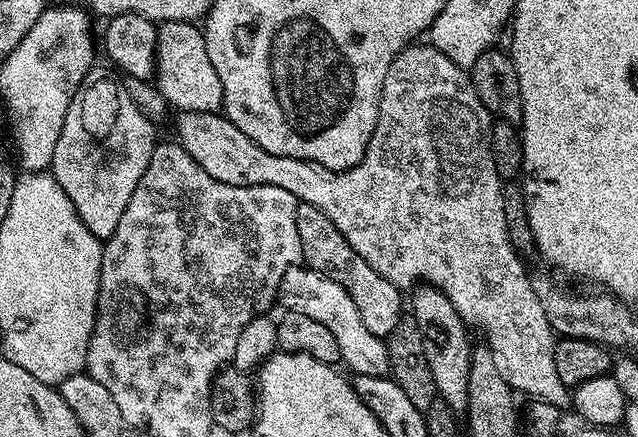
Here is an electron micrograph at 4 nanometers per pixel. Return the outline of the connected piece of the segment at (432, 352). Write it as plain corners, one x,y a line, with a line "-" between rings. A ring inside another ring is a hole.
420,285
412,293
410,318
418,321
418,329
422,329
422,345
426,349
426,362
430,365
430,373
434,373
437,396
446,401
452,411
467,412
470,357
474,346
473,340
468,340
470,328
458,313
458,309
454,309
450,297
446,297
446,293
442,293
437,287

